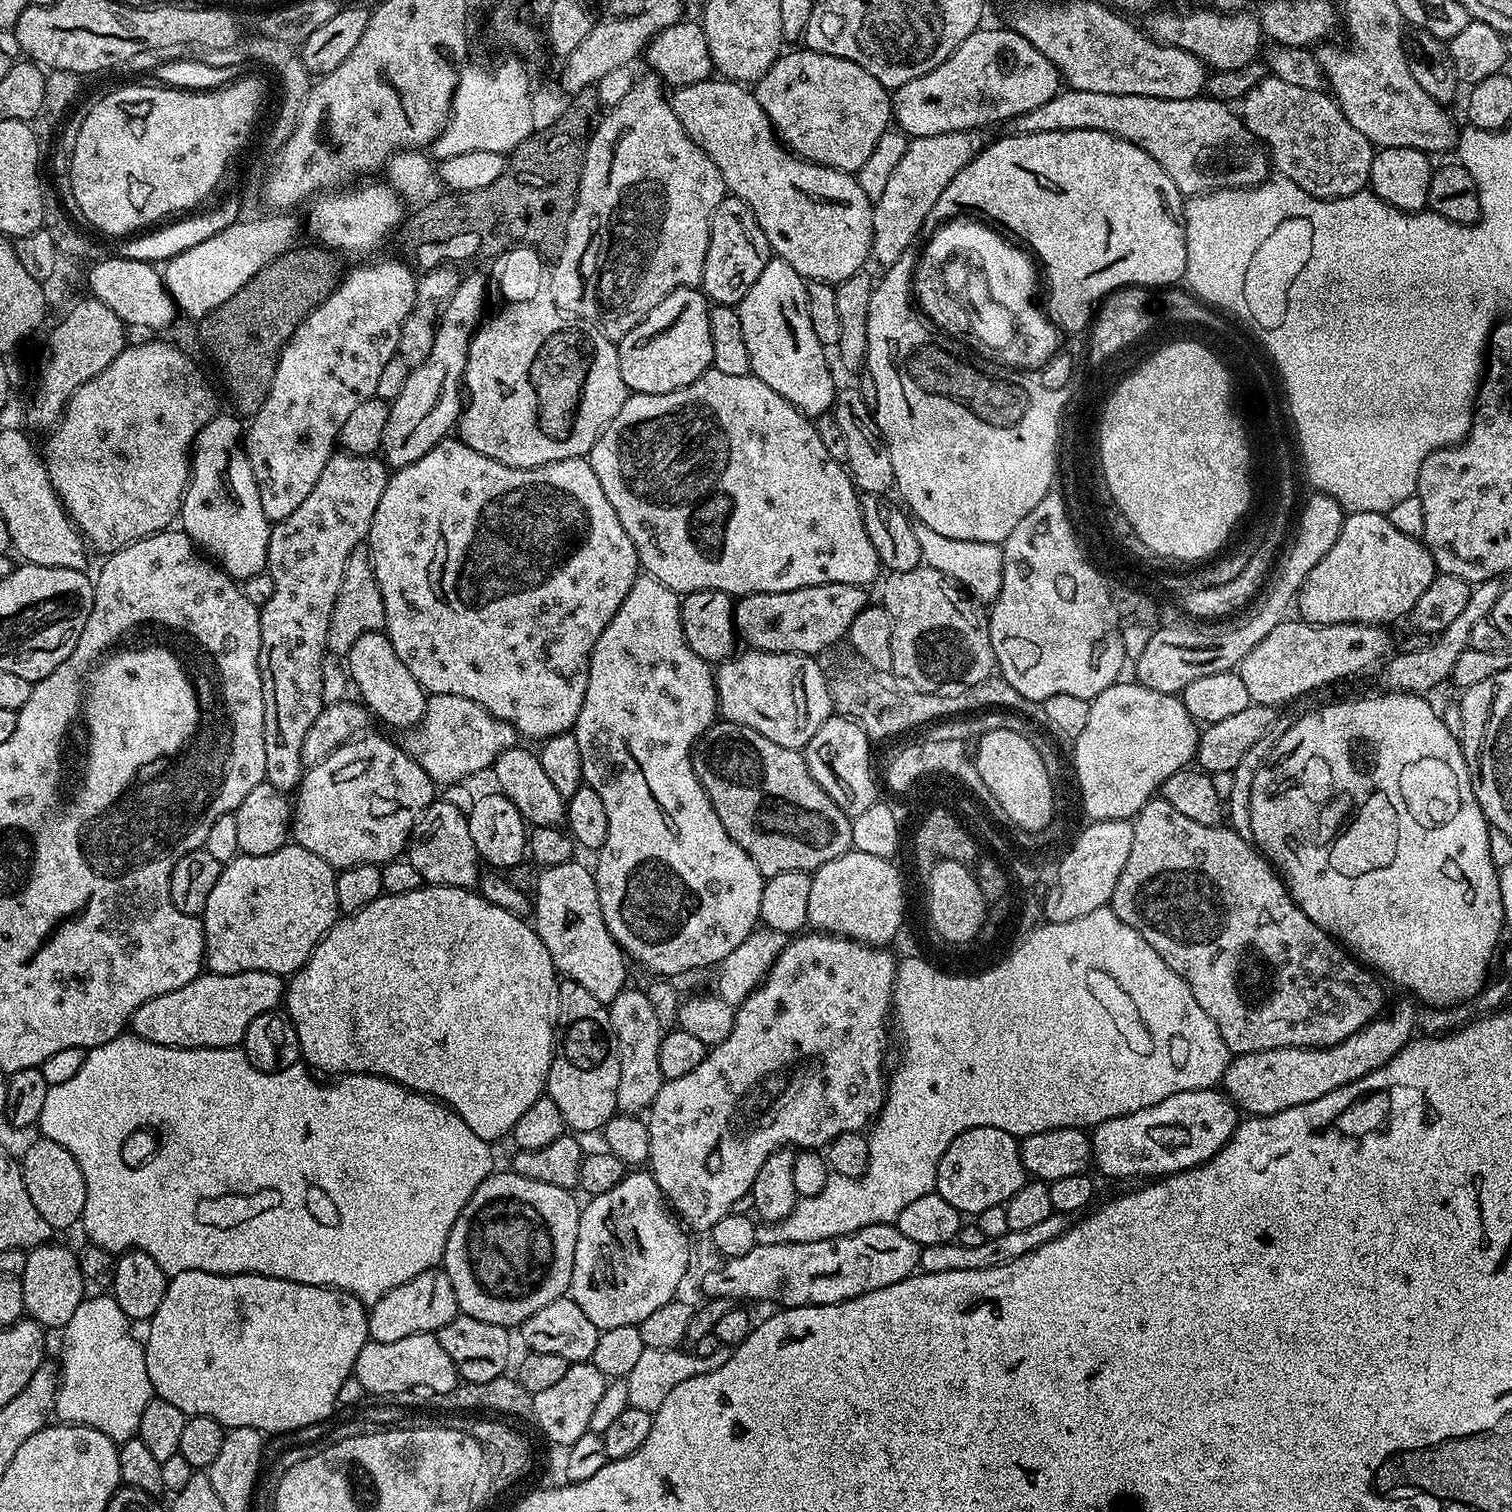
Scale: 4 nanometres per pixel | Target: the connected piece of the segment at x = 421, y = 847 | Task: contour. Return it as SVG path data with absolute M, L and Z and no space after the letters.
M443 798L433 800L416 820L408 836L406 859L410 866L414 866L414 870L418 870L421 881L428 886L472 890L477 887L482 875L482 861L476 853L474 838L470 838L467 815Z

